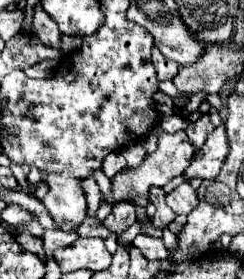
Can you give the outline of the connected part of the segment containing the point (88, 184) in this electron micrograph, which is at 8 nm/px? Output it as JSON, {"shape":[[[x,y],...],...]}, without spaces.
{"shape":[[[89,177],[82,182],[82,188],[86,193],[88,211],[87,214],[91,218],[96,218],[96,211],[101,204],[102,193],[93,177]]]}

